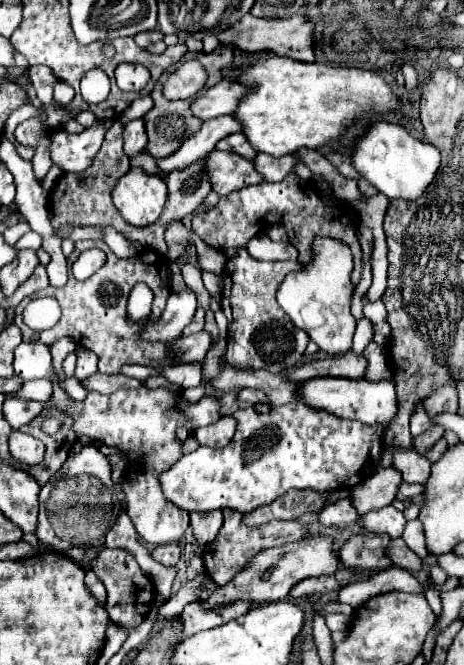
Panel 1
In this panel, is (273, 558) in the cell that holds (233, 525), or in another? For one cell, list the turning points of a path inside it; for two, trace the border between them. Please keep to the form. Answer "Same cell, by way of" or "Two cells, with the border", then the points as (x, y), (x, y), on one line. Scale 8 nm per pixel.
Two cells, with the border (218, 586), (225, 586), (243, 569), (247, 561), (250, 561), (257, 553), (263, 552), (263, 549), (302, 541), (307, 537)

